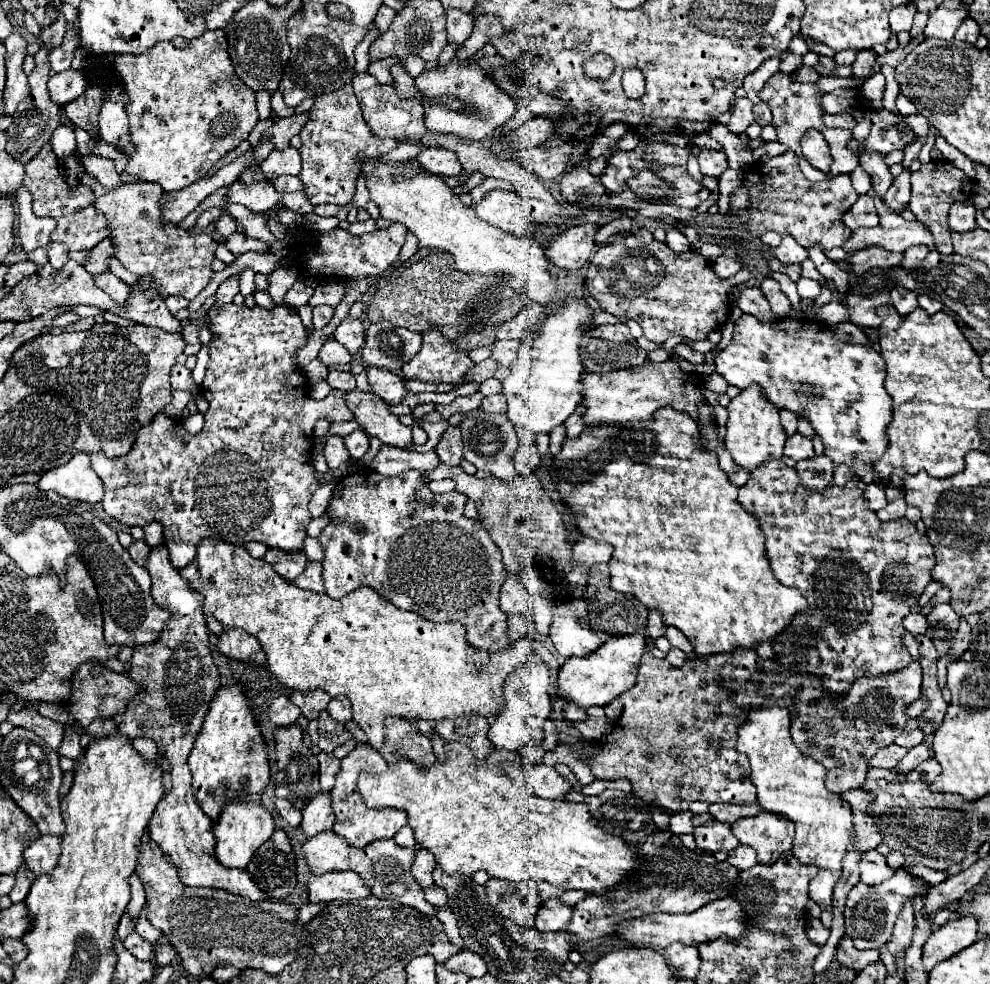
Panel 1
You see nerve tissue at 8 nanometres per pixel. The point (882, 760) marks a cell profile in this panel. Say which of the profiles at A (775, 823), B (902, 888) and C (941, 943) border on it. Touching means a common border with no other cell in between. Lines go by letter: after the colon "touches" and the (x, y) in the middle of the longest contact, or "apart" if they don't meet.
A: apart
B: apart
C: apart

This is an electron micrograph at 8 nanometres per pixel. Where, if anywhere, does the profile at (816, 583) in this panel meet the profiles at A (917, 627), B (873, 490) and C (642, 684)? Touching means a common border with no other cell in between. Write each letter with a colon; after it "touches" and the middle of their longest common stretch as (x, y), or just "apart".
A: touches (903, 624)
B: touches (864, 502)
C: touches (819, 678)

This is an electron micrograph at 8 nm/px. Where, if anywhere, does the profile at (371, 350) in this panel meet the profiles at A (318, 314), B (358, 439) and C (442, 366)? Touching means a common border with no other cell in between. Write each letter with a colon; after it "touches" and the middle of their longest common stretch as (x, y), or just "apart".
A: apart
B: apart
C: touches (415, 354)

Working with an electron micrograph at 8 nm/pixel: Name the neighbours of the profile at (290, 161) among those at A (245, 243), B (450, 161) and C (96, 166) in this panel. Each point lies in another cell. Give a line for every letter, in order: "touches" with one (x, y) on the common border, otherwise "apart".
A: apart
B: apart
C: apart

